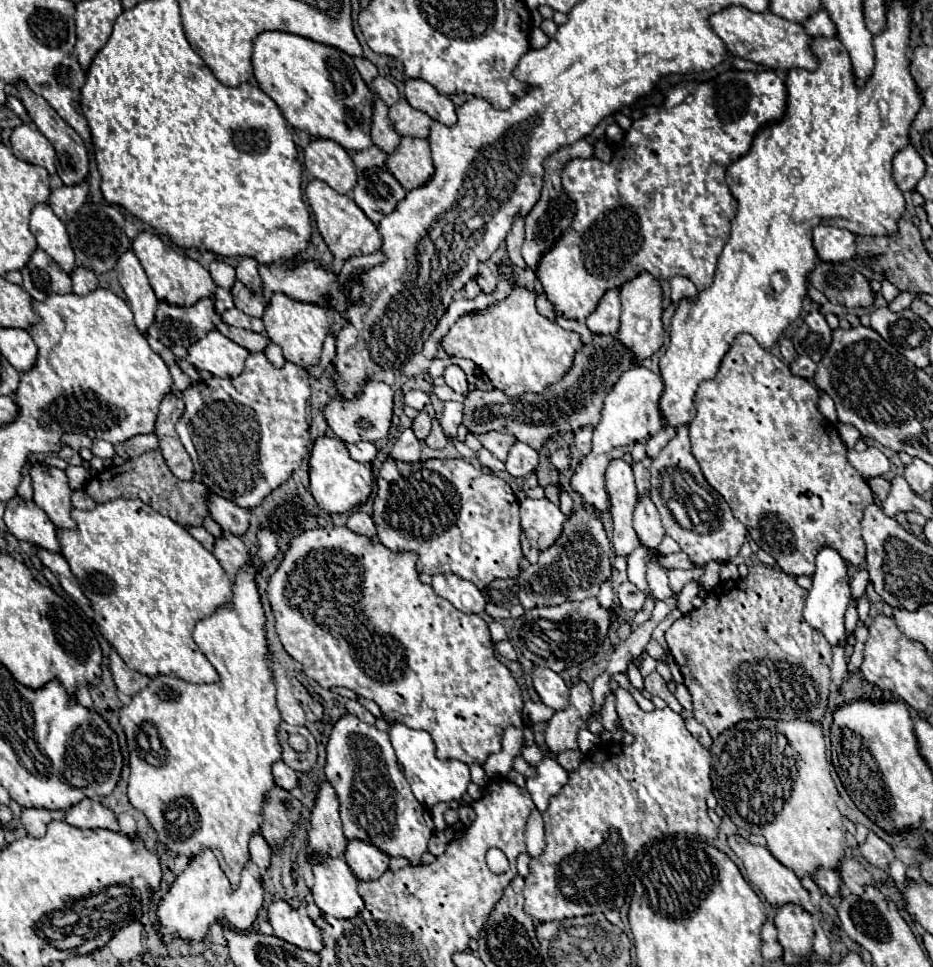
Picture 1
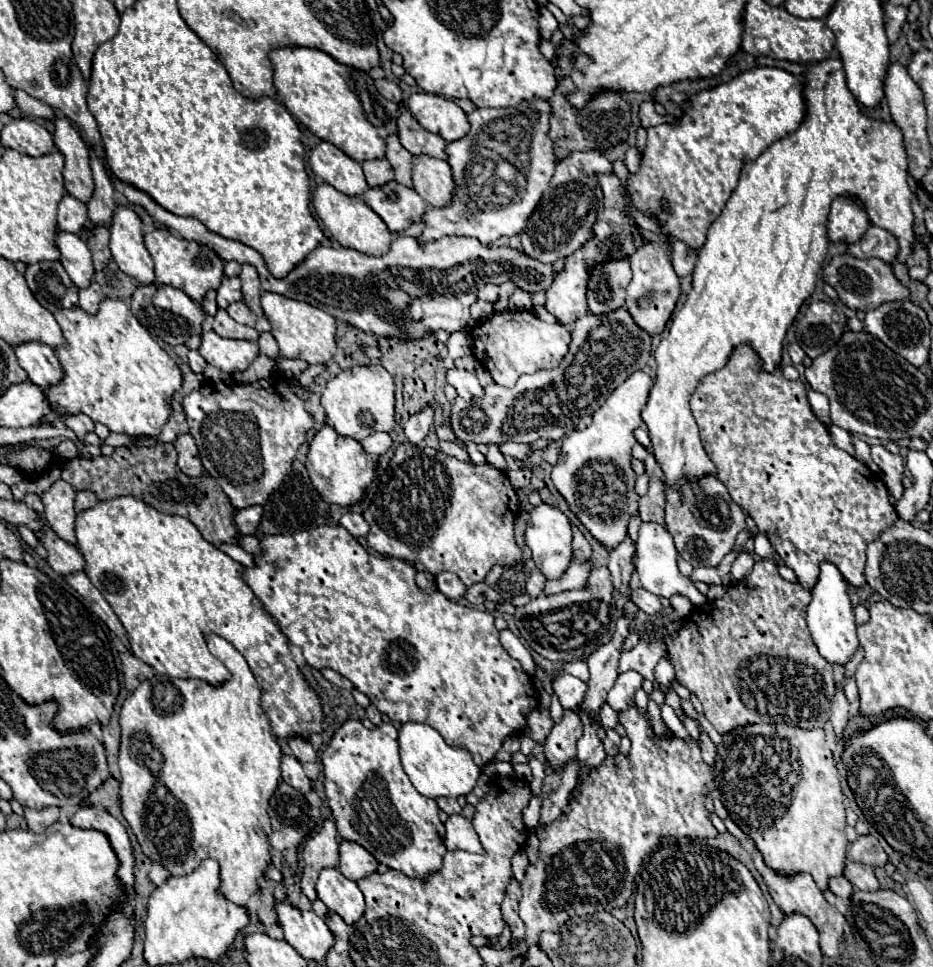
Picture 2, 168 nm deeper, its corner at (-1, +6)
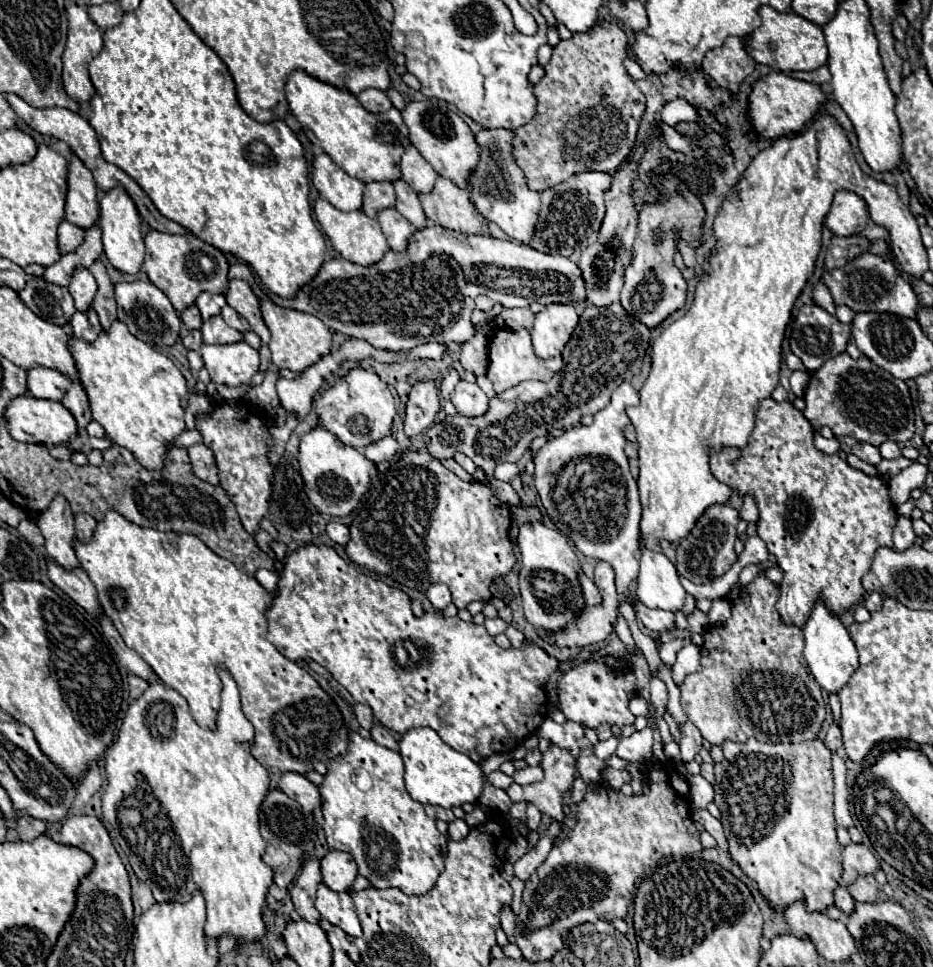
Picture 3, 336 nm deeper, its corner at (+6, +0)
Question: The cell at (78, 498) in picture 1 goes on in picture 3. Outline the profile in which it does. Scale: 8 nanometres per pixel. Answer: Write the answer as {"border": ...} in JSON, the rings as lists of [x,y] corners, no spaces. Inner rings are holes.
{"border":[[[79,513],[79,515],[75,517],[75,529],[77,529],[77,537],[79,537],[81,543],[91,541],[95,527],[97,527],[97,521],[95,521],[93,517],[89,517],[89,515],[85,515],[85,513]]]}

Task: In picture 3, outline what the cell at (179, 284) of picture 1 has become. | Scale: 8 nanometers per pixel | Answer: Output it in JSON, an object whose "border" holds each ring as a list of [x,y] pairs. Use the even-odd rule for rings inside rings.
{"border":[[[149,231],[145,237],[145,273],[153,285],[157,285],[171,301],[171,305],[181,311],[195,303],[197,295],[203,291],[225,295],[229,289],[229,261],[227,257],[215,249],[213,245],[201,241],[199,237],[185,235],[169,235],[161,231]]]}

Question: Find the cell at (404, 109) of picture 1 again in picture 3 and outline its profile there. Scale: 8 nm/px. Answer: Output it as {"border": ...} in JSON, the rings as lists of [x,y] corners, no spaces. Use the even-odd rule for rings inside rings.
{"border":[[[407,147],[401,159],[401,171],[405,183],[415,191],[415,193],[431,193],[437,173],[435,169],[417,153],[417,149]]]}

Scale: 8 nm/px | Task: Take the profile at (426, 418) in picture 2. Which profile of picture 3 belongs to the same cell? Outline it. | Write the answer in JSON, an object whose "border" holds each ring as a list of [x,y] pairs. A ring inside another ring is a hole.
{"border":[[[415,381],[409,391],[405,407],[405,435],[413,437],[423,433],[433,425],[435,415],[439,413],[439,389],[435,381]]]}

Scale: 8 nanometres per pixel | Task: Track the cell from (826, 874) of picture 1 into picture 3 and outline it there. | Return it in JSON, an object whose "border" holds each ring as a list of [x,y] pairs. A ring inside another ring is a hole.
{"border":[[[837,887],[835,889],[835,907],[841,909],[845,915],[851,915],[853,913],[855,901],[853,901],[853,897],[849,895],[849,891],[845,887]]]}

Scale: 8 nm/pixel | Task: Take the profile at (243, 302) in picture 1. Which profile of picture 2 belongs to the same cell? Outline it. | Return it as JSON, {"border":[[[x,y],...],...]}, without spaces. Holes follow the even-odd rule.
{"border":[[[224,277],[218,287],[218,305],[224,309],[226,305],[236,303],[236,301],[244,301],[240,279],[238,277]]]}

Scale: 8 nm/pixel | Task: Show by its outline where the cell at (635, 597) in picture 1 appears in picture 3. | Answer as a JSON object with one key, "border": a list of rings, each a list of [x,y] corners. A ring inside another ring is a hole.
{"border":[[[637,603],[635,609],[637,609],[637,617],[641,619],[641,623],[653,633],[663,633],[663,631],[669,631],[675,627],[675,615],[671,611],[649,609],[641,603]]]}

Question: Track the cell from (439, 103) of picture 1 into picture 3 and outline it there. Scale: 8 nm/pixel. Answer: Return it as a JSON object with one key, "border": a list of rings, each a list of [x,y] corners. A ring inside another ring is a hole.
{"border":[[[425,99],[407,103],[403,109],[403,121],[409,129],[411,145],[423,155],[423,159],[437,171],[437,175],[453,181],[457,187],[469,191],[469,177],[479,163],[479,145],[467,123],[449,109],[447,101]]]}

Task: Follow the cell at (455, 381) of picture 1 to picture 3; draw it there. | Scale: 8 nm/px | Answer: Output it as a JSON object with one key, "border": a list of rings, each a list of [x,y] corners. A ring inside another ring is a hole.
{"border":[[[467,381],[457,383],[451,403],[459,411],[459,415],[465,415],[465,417],[479,417],[489,409],[487,395],[479,389],[479,385],[467,383]]]}

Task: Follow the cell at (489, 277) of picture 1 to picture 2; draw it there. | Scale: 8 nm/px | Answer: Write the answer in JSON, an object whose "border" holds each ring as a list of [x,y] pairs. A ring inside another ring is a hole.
{"border":[[[486,283],[484,287],[480,287],[480,289],[478,289],[478,299],[494,303],[494,301],[498,299],[498,287],[496,287],[496,285],[492,285],[492,283]]]}

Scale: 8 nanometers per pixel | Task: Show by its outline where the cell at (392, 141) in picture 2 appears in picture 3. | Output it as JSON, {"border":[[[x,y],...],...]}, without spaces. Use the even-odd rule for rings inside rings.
{"border":[[[397,179],[393,183],[393,187],[395,187],[395,193],[397,193],[397,205],[395,205],[395,209],[411,223],[411,227],[415,231],[425,229],[427,217],[423,213],[423,207],[419,203],[417,193],[413,193],[413,189],[409,189],[409,185],[405,185],[403,179]]]}

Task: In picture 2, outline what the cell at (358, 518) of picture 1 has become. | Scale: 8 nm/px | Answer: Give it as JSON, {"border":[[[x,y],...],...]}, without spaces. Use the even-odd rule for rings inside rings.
{"border":[[[344,513],[340,519],[340,525],[354,537],[366,537],[368,535],[368,523],[360,513]]]}

